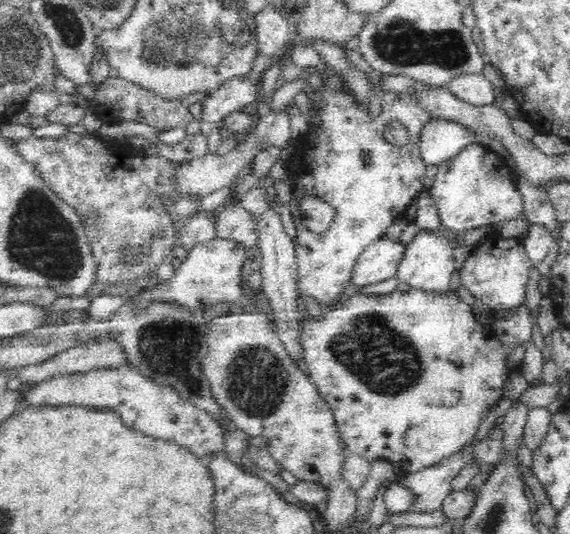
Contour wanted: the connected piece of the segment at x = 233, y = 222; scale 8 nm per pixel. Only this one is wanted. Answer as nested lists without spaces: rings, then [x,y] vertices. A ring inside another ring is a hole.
[[[231,199],[215,212],[216,238],[241,242],[245,249],[258,246],[258,224],[236,199]]]

